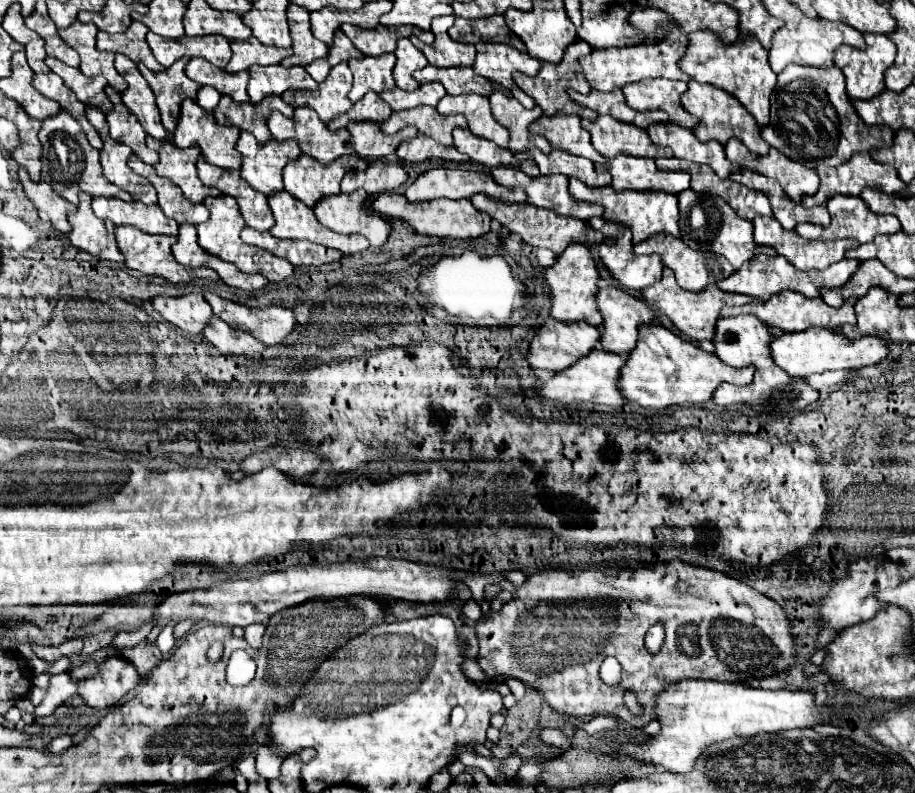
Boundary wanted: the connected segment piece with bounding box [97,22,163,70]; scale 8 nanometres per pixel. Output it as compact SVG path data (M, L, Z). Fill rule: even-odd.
M133 22L121 34L99 32L97 34L97 48L99 50L109 50L109 52L123 52L133 62L143 62L149 70L163 70L163 66L153 58L151 48L145 42L147 32L149 32L147 26L139 24L139 22Z

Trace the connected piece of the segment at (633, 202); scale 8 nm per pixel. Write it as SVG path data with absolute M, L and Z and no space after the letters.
M569 178L569 190L571 190L571 196L575 196L575 200L601 204L605 208L605 212L603 212L605 220L625 224L633 232L633 244L639 244L645 238L649 238L653 234L661 234L661 232L679 236L679 224L677 224L679 210L677 210L677 198L673 194L655 192L655 190L651 190L651 192L635 192L635 190L615 192L611 186L589 188L581 180L575 180L575 178Z

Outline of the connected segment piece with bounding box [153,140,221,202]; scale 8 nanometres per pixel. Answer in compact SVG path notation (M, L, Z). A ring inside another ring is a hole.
M165 140L163 146L159 148L159 162L153 166L159 176L173 180L173 184L177 184L183 190L183 196L191 202L201 202L205 196L221 194L217 188L209 188L197 178L195 164L199 154L201 154L199 146L181 150L171 140Z

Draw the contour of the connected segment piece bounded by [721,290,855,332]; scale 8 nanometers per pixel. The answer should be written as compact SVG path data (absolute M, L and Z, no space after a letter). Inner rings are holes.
M779 292L775 296L771 296L767 302L761 304L744 305L739 307L723 307L721 310L722 317L735 317L738 315L750 314L753 310L753 316L757 316L763 324L773 326L773 328L781 328L785 332L801 332L807 330L811 326L821 326L821 328L839 328L845 324L855 324L855 312L853 312L853 304L855 300L847 300L841 308L831 308L827 306L821 298L805 298L799 292Z

